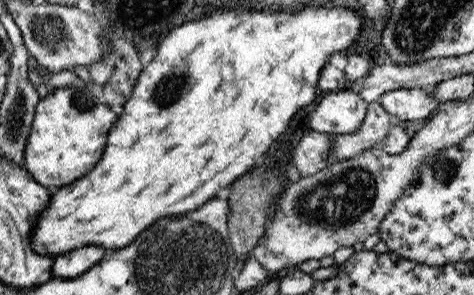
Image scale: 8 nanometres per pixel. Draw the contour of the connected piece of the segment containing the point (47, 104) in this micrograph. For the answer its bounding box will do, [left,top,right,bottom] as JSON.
[25,87,118,186]

